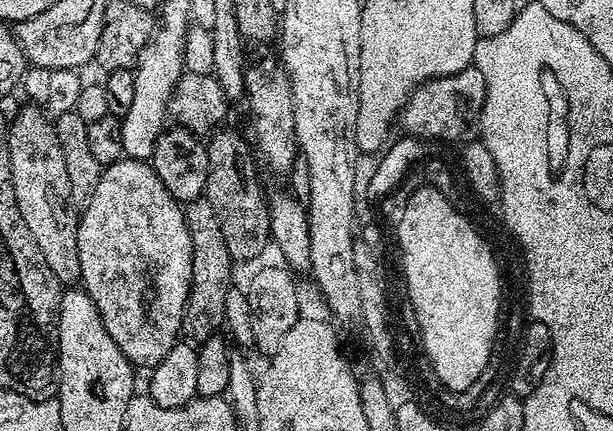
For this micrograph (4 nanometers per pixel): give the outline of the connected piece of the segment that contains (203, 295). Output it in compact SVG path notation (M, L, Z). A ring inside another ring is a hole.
M206 199L189 200L184 208L186 226L192 243L192 273L186 306L182 310L181 337L199 346L206 338L217 335L225 327L226 294L233 287L232 267L234 261L226 250L226 238L222 238L222 226L214 218L214 210Z

